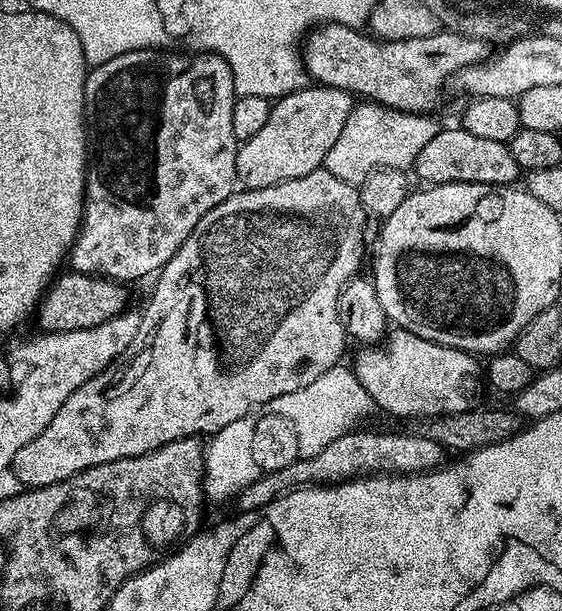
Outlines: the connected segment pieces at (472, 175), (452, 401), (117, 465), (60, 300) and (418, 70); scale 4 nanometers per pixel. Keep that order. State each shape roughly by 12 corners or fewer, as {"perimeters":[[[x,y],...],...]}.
{"perimeters":[[[441,127],[418,150],[425,185],[511,185],[507,143]],[[413,332],[364,346],[354,371],[396,416],[477,407],[473,353]],[[187,436],[141,456],[87,468],[74,477],[100,494],[116,484],[148,498],[188,496],[199,513],[206,497],[205,445]],[[65,271],[41,296],[41,333],[98,326],[129,307],[127,287]],[[313,27],[304,70],[395,112],[432,114],[490,52],[450,31],[392,41]]]}

